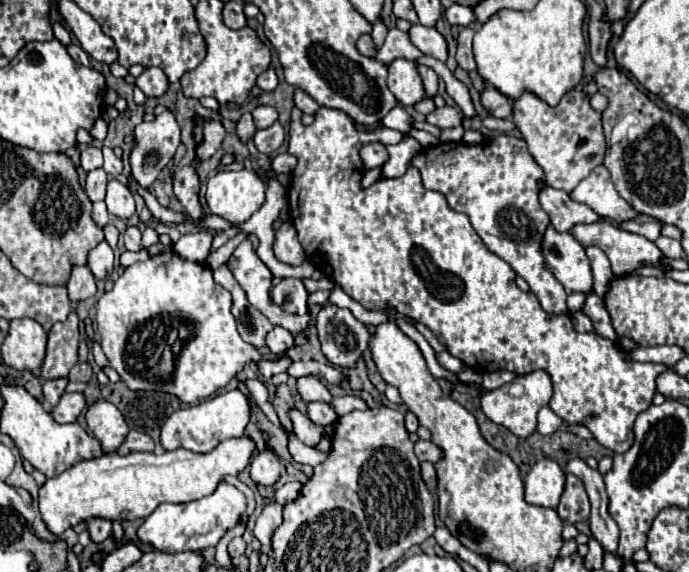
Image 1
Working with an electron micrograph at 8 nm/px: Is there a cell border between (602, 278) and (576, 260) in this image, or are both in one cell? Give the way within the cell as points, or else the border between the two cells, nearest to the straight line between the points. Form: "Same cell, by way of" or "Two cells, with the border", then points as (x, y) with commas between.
Two cells, with the border (585, 247), (586, 254), (590, 259), (590, 266), (592, 269), (594, 279), (593, 291)

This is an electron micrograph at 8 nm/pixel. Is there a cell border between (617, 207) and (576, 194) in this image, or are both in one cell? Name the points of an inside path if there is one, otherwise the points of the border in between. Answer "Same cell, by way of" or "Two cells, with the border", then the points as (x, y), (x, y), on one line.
Same cell, by way of (597, 200)

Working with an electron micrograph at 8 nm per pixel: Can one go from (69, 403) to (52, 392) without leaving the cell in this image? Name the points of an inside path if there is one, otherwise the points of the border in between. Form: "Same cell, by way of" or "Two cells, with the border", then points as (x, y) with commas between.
Two cells, with the border (49, 408), (58, 405), (58, 402), (60, 401), (60, 398), (65, 394), (65, 391)

